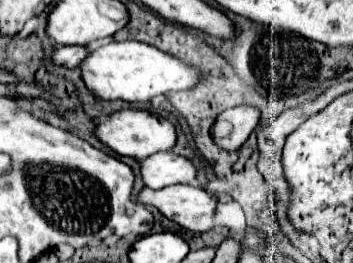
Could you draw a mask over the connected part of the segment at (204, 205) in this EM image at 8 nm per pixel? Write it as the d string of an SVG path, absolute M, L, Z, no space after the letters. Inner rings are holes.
M176 184L162 190L142 188L136 200L144 206L154 206L168 220L192 232L206 232L214 226L216 200L200 186Z

